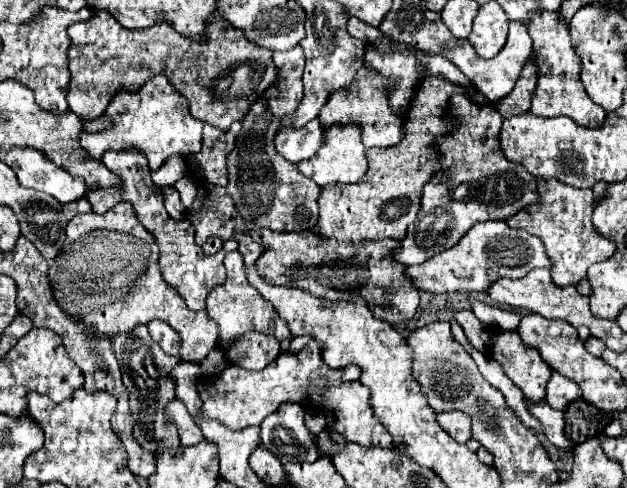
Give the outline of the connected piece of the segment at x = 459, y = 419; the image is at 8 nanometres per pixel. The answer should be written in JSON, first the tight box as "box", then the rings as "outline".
{"box":[437,412,471,442],"outline":[[[441,412],[437,414],[437,422],[457,442],[467,442],[471,438],[471,420],[463,412]]]}

